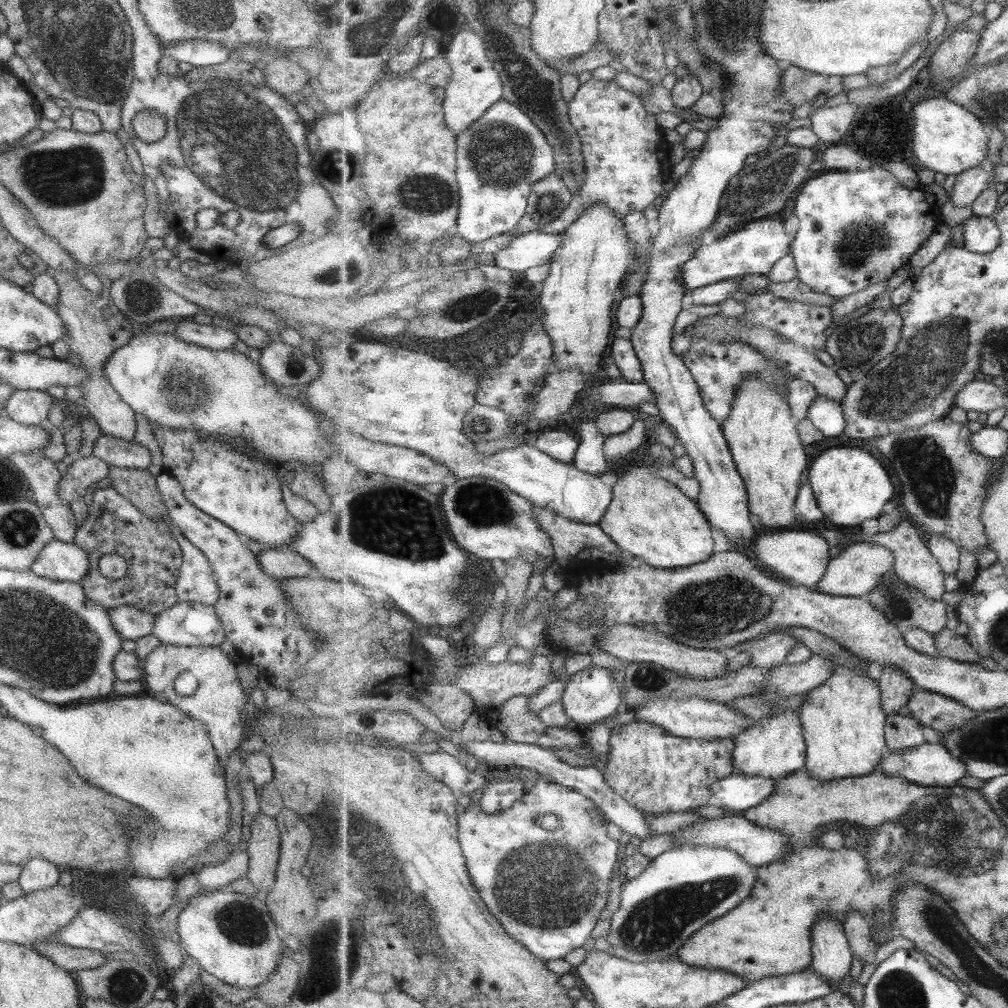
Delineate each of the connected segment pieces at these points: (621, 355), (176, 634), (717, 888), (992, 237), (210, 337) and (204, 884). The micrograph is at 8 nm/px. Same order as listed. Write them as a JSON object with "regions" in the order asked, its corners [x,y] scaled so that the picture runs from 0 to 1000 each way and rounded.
{"regions":[[[[626,335],[609,336],[605,348],[616,367],[618,377],[627,380],[642,379],[638,358],[635,357],[634,349]]],[[[177,596],[173,601],[155,610],[151,628],[164,639],[177,641],[217,641],[225,635],[222,620],[211,600],[197,597]]],[[[681,837],[679,839],[663,842],[654,850],[647,854],[647,857],[643,859],[643,863],[629,871],[629,875],[625,875],[617,887],[617,901],[615,905],[609,909],[609,921],[605,922],[602,929],[599,929],[603,936],[605,936],[605,943],[609,947],[617,949],[619,951],[626,952],[627,954],[649,954],[666,950],[667,948],[673,947],[674,942],[685,933],[693,923],[702,919],[702,917],[715,912],[720,909],[723,905],[730,903],[738,893],[746,889],[746,885],[749,884],[749,879],[753,873],[753,860],[739,853],[732,845],[727,845],[722,841],[711,841],[710,839],[686,839]]],[[[966,213],[952,228],[953,240],[963,250],[988,250],[994,242],[994,230],[985,215]]],[[[181,317],[173,331],[179,336],[208,347],[232,346],[236,339],[235,328],[210,321],[197,321],[191,317]]],[[[234,842],[229,845],[224,854],[196,861],[194,870],[196,870],[197,883],[226,882],[230,874],[245,869],[246,857],[248,857],[248,851],[245,845]]]]}

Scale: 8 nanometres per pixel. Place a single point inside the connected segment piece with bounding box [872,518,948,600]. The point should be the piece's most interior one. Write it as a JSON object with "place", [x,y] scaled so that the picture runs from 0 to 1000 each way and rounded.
{"place":[909,560]}

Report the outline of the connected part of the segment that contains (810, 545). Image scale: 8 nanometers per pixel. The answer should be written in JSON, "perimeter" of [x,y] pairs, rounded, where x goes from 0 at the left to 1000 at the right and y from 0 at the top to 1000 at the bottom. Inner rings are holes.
{"perimeter":[[[774,528],[774,530],[760,530],[756,534],[750,534],[750,546],[747,551],[751,558],[760,564],[768,567],[772,572],[782,576],[792,576],[797,580],[810,583],[820,570],[822,562],[830,551],[831,545],[827,545],[817,532],[806,530],[806,528]]]}

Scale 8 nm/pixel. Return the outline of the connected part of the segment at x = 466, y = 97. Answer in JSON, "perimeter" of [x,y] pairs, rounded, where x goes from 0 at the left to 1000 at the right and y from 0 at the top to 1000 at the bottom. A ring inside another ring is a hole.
{"perimeter":[[[458,30],[454,33],[441,55],[450,67],[450,78],[443,85],[443,122],[455,134],[468,127],[468,122],[472,123],[472,120],[480,117],[486,107],[501,97],[501,85],[496,70],[488,63],[483,45],[470,30]]]}

